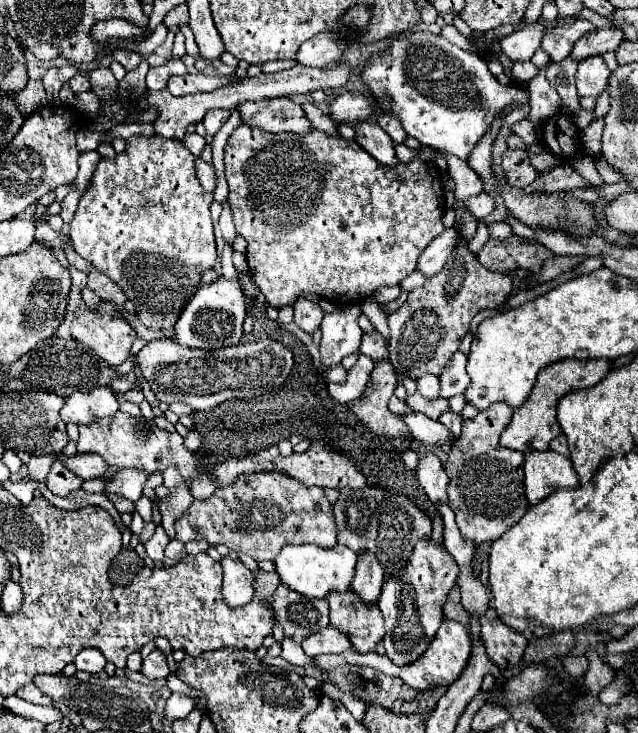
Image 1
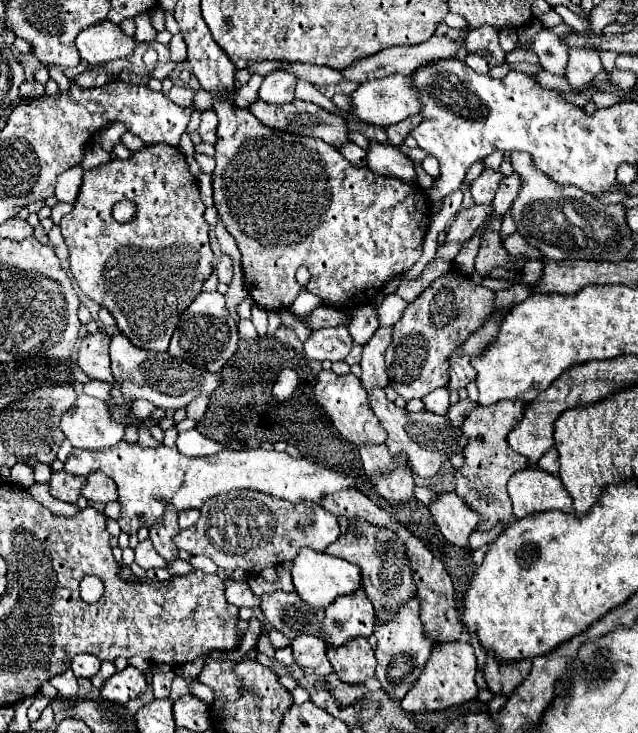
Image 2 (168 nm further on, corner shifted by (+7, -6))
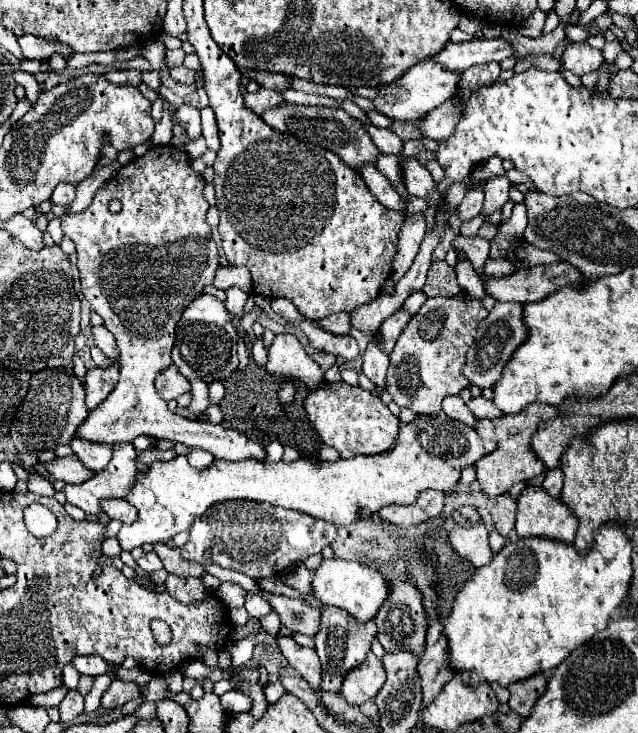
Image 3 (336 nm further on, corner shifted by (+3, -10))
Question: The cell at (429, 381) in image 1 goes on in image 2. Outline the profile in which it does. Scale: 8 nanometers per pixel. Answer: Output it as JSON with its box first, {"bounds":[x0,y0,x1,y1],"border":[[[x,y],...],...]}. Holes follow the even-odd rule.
{"bounds":[422,388,450,414],"border":[[[440,388],[440,390],[432,390],[428,394],[428,398],[422,398],[422,402],[424,402],[426,410],[430,410],[434,414],[446,414],[446,410],[450,406],[450,400],[448,398],[450,398],[448,390],[446,388]]]}

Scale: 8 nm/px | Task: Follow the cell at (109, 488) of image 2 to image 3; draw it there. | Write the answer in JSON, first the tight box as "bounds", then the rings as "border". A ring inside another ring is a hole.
{"bounds":[102,500,138,524],"border":[[[104,500],[102,508],[110,518],[120,520],[122,524],[132,524],[138,518],[136,508],[132,504],[128,504],[126,500]]]}

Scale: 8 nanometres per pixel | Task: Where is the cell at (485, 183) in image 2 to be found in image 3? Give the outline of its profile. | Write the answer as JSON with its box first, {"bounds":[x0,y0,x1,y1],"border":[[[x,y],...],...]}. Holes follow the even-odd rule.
{"bounds":[456,184,484,222],"border":[[[478,184],[478,186],[468,190],[462,204],[456,208],[460,220],[466,222],[466,220],[476,218],[480,214],[480,210],[482,210],[482,202],[484,202],[484,192],[482,192],[482,184]]]}

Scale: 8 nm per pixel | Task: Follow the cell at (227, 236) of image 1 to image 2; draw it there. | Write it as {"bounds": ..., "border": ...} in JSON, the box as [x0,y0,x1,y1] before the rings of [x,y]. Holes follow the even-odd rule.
{"bounds":[216,254,232,284],"border":[[[222,254],[220,262],[216,264],[216,274],[218,274],[220,282],[230,284],[230,280],[232,280],[232,258],[228,254]]]}

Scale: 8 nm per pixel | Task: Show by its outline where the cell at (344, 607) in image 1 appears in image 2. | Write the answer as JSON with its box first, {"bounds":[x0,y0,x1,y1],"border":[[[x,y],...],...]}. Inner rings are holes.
{"bounds":[328,638,376,684],"border":[[[356,638],[344,646],[330,646],[328,658],[334,666],[334,672],[350,684],[364,682],[376,670],[374,650],[368,644],[368,638]]]}

